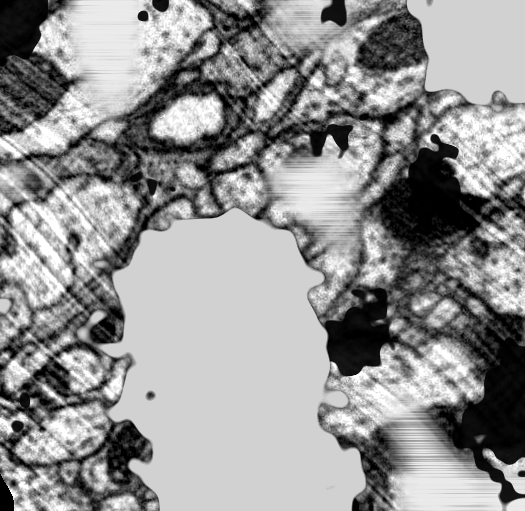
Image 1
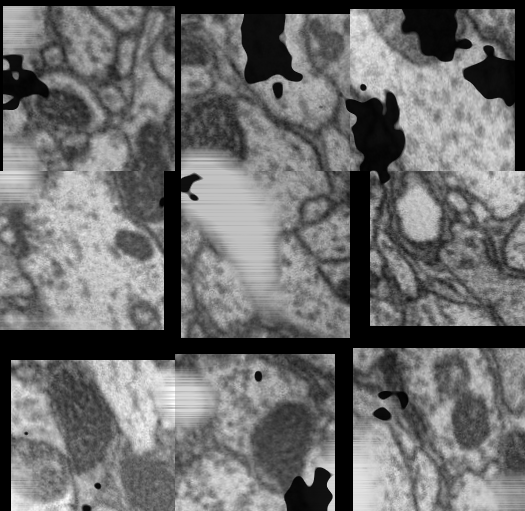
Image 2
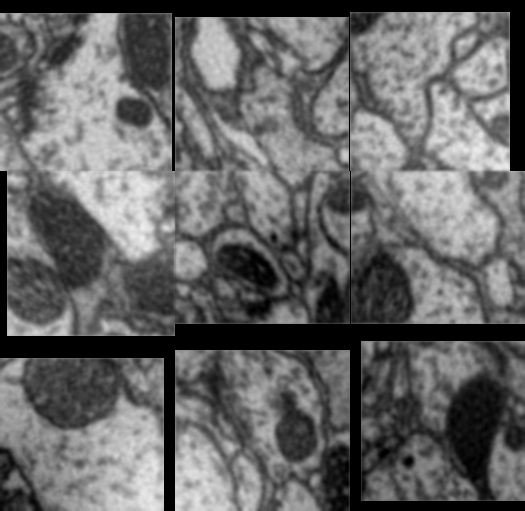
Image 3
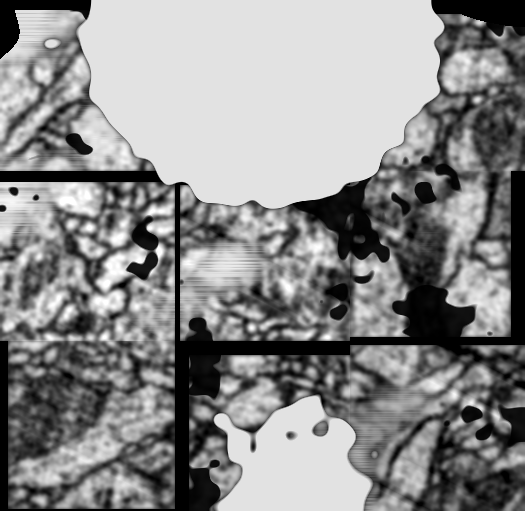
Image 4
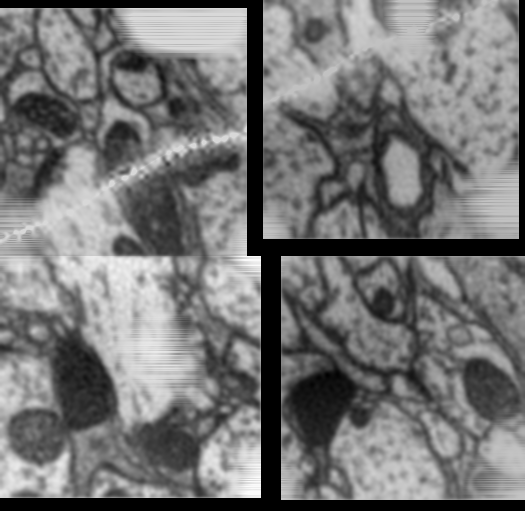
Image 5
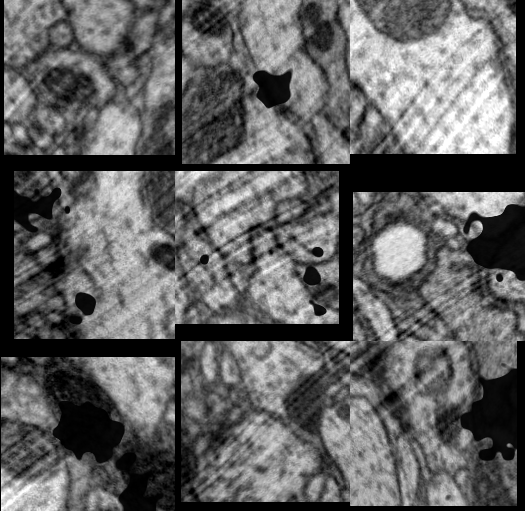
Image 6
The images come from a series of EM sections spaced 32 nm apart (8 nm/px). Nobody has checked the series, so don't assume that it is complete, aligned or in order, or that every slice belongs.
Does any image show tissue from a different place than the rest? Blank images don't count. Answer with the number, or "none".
4

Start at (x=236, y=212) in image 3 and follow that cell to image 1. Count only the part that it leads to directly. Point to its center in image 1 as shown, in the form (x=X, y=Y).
(x=69, y=471)

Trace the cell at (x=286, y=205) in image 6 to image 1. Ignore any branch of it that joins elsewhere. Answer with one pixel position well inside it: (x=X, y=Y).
(x=205, y=203)

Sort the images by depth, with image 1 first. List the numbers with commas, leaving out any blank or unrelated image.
1, 5, 3, 2, 6

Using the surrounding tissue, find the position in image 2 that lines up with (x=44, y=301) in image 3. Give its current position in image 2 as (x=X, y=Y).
(x=48, y=480)

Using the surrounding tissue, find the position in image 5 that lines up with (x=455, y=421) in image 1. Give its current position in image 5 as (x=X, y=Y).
(x=100, y=418)

